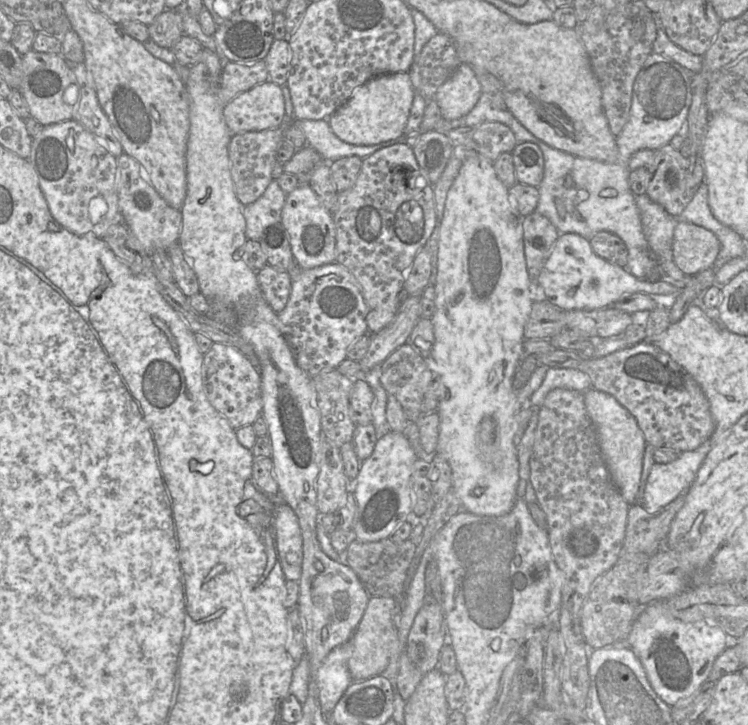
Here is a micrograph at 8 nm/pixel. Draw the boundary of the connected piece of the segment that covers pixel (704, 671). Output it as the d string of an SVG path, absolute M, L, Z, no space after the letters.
M656 601L643 606L632 624L626 643L640 660L654 692L671 707L680 699L693 694L705 682L713 662L726 648L727 636L731 636L726 635L718 626L705 621L688 623L674 619L661 602Z

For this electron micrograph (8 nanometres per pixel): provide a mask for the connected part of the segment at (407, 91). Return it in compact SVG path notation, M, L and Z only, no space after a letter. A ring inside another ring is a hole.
M408 72L381 74L357 87L349 99L328 117L332 131L354 145L374 145L399 137L407 123L414 99Z

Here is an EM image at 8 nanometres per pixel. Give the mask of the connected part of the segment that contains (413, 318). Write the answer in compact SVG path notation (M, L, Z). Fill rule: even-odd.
M410 296L386 327L377 333L370 334L368 350L359 360L363 373L375 366L380 366L395 350L407 344L414 326L420 319L420 303L420 296Z

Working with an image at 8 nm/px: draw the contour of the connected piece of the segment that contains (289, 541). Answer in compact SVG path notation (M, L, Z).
M278 503L274 511L274 541L286 580L299 582L303 564L303 538L297 515L287 503Z

